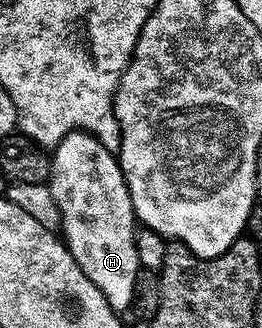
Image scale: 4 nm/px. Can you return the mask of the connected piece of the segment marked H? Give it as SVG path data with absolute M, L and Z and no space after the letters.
M71 133L60 145L55 146L53 150L53 169L54 172L52 172L51 175L49 188L63 216L62 232L64 234L67 233L67 237L65 236L66 244L69 246L71 252L74 253L77 263L83 268L85 275L89 275L91 282L103 292L105 299L111 304L112 309L116 311L130 310L135 304L135 284L141 272L141 266L139 266L139 245L135 242L137 218L135 215L135 208L133 207L133 199L129 195L129 187L125 183L125 175L123 174L122 167L118 163L116 154L110 153L110 151L95 137L92 137L90 133Z

